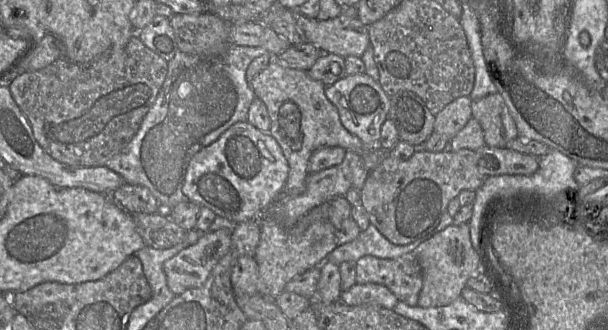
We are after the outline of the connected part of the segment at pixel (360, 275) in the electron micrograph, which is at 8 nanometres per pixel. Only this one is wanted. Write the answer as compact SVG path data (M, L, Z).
M414 252L395 259L363 256L356 262L356 283L386 286L399 301L417 306L423 270Z

